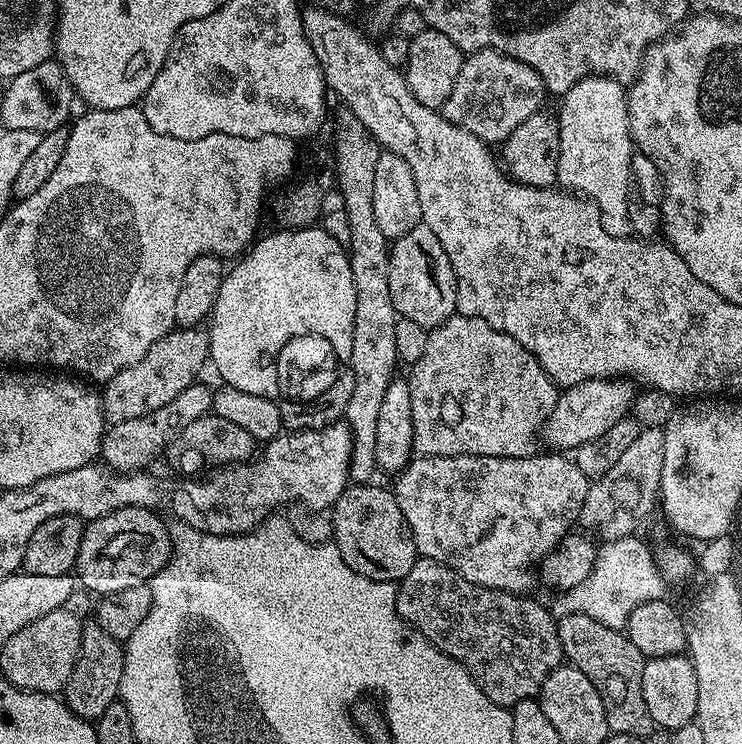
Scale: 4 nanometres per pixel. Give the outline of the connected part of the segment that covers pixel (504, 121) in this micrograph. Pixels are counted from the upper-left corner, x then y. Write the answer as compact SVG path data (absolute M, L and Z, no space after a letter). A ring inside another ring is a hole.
M480 48L465 55L462 70L458 70L458 82L454 82L442 114L451 124L474 134L485 144L500 146L526 118L541 111L544 96L544 80L531 66L521 60L510 62L509 57L494 48Z

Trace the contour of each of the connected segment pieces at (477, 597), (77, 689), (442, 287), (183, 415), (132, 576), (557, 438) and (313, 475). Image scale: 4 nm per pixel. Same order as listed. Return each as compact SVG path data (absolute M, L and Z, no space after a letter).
M423 558L417 559L416 564L410 570L410 574L406 574L406 578L399 581L396 590L396 613L400 615L400 619L415 627L416 631L423 634L427 640L438 650L445 652L450 658L459 660L463 664L464 669L476 679L477 686L485 692L490 698L490 702L499 704L502 708L511 709L512 705L530 700L540 695L540 687L542 682L546 682L548 675L558 667L565 659L564 651L560 645L558 638L558 630L556 629L556 620L551 611L547 607L544 608L536 600L527 600L529 597L524 594L515 592L503 592L502 590L494 590L493 588L483 588L474 582L466 582L466 578L462 578L453 568L448 568L445 564L439 564L433 560Z
M95 622L85 623L80 633L80 653L76 665L62 689L62 700L69 713L82 717L86 722L95 722L106 706L117 703L123 669L124 649L121 641L110 638L110 634L106 634L106 630Z
M423 222L404 234L391 245L388 253L390 262L390 298L396 307L397 317L418 322L426 329L438 327L456 312L456 275L438 234Z
M203 382L192 384L174 402L166 402L166 406L158 406L148 416L117 420L104 433L100 444L99 459L113 472L143 472L155 456L163 457L169 444L176 443L177 438L190 426L190 422L198 422L198 418L212 412L213 389L207 388Z
M123 508L87 521L76 559L79 583L103 598L118 590L139 588L153 580L168 565L173 541L156 514L151 508Z
M613 378L611 380L587 380L578 382L574 386L564 388L556 397L556 405L546 418L542 429L542 440L549 444L552 450L575 450L586 442L606 434L614 422L625 419L632 411L632 404L636 401L638 388L627 378Z
M344 422L327 424L315 432L281 434L267 441L259 455L243 464L221 464L199 478L180 482L184 484L172 492L172 512L180 524L189 524L211 536L230 536L260 527L266 513L280 507L297 504L328 510L349 487L351 453L352 433Z

